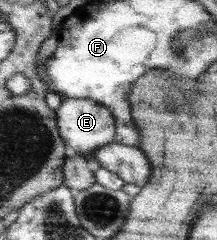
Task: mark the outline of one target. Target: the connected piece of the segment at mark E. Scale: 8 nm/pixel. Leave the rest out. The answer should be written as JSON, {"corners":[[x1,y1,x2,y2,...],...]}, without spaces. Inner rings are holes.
{"corners":[[65,98,57,110,57,123,65,144,68,144,76,155,94,153,102,146,113,144,117,138,117,123,112,110,88,98]]}

